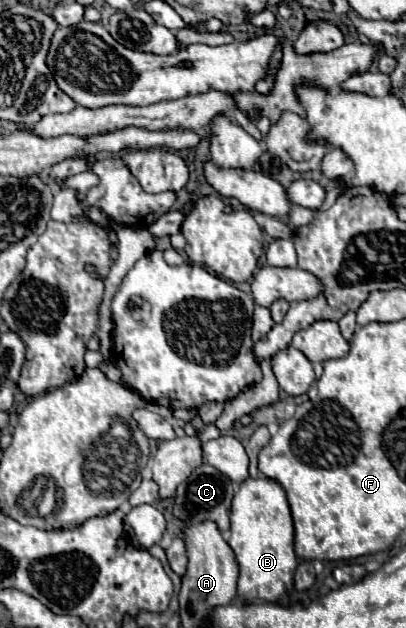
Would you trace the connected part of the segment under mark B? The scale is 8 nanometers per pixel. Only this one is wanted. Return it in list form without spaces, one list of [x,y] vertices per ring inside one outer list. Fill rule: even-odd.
[[[259,477],[259,479],[245,479],[235,497],[231,507],[231,537],[229,545],[235,551],[237,565],[239,565],[239,595],[247,601],[263,599],[263,601],[279,601],[281,595],[289,593],[293,589],[293,575],[297,567],[297,555],[293,551],[295,541],[295,529],[291,519],[291,509],[287,507],[287,497],[283,495],[283,487],[275,483],[273,479]]]

